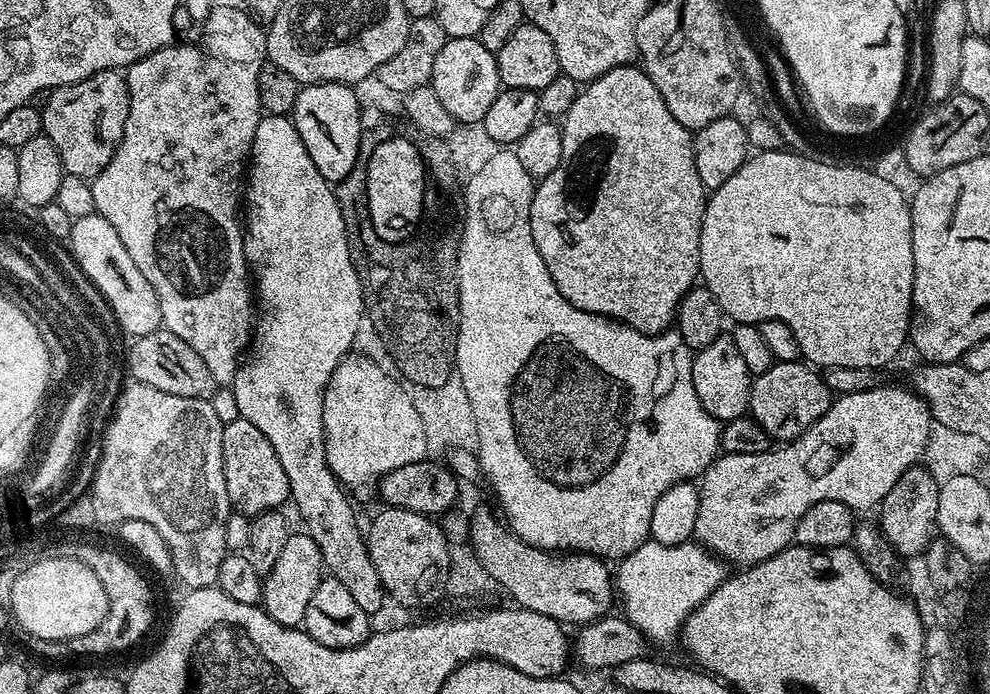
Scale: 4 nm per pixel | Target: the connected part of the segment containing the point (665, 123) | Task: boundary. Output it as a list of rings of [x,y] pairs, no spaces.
[[[623,64],[581,87],[580,93],[574,98],[574,106],[570,106],[570,110],[562,117],[562,162],[558,162],[558,170],[554,170],[554,174],[550,174],[535,185],[530,202],[530,234],[534,238],[534,246],[538,246],[538,254],[542,254],[542,262],[546,262],[546,270],[550,270],[550,278],[554,278],[554,286],[558,286],[558,290],[576,308],[581,308],[583,312],[597,312],[599,316],[606,316],[610,320],[619,320],[622,324],[629,324],[634,330],[649,334],[665,331],[675,321],[676,307],[680,305],[680,299],[694,287],[700,275],[700,235],[702,234],[706,189],[702,186],[702,178],[698,178],[698,166],[694,166],[693,139],[693,133],[684,128],[682,122],[678,122],[678,118],[674,118],[674,114],[670,114],[662,94],[658,94],[654,82],[650,82],[643,67]]]

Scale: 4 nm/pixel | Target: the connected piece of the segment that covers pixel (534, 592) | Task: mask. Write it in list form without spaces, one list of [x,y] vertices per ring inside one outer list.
[[[488,508],[471,513],[470,549],[491,579],[500,583],[519,607],[546,614],[568,626],[589,624],[613,611],[614,580],[601,557],[587,552],[553,554],[536,548],[505,527],[501,517]]]

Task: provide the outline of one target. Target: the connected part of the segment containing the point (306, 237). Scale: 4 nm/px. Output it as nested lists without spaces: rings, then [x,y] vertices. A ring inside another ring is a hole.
[[[261,115],[258,130],[254,130],[246,184],[246,223],[242,228],[244,259],[254,273],[258,319],[254,324],[255,336],[250,351],[243,357],[230,387],[238,402],[240,419],[258,426],[258,430],[266,434],[270,446],[274,446],[274,454],[278,454],[278,462],[282,462],[282,470],[286,470],[291,503],[296,503],[296,512],[305,524],[301,525],[308,536],[318,542],[327,575],[342,582],[342,586],[346,586],[346,591],[353,596],[354,602],[358,602],[358,606],[362,606],[364,612],[375,614],[386,601],[386,593],[368,553],[362,524],[360,528],[356,512],[348,501],[349,493],[326,462],[322,426],[322,402],[328,383],[334,370],[351,353],[357,319],[366,312],[342,210],[338,210],[333,185],[328,184],[322,174],[318,174],[318,166],[314,166],[310,159],[306,142],[302,142],[302,134],[298,134],[288,116]]]

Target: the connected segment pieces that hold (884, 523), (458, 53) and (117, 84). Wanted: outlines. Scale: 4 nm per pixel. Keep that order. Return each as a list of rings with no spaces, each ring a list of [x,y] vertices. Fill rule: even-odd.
[[[914,466],[894,482],[894,490],[886,494],[886,498],[878,505],[880,520],[878,527],[890,542],[890,546],[899,552],[901,557],[919,557],[928,547],[937,531],[936,519],[938,518],[938,494],[941,481],[931,475],[927,467]]]
[[[474,36],[449,38],[442,46],[438,59],[434,61],[434,74],[430,86],[434,90],[434,94],[438,94],[438,102],[442,102],[442,106],[446,106],[446,114],[450,114],[453,121],[464,126],[481,123],[486,110],[490,110],[490,102],[494,102],[496,95],[502,91],[498,66],[496,65],[496,53],[486,50],[486,46],[482,46],[482,42]]]
[[[107,68],[95,72],[90,78],[82,78],[73,84],[64,84],[61,88],[53,88],[50,102],[42,109],[44,118],[43,135],[54,142],[54,150],[58,150],[58,158],[62,162],[65,173],[77,175],[86,181],[91,181],[114,158],[116,147],[126,126],[128,117],[128,81],[123,71]]]

